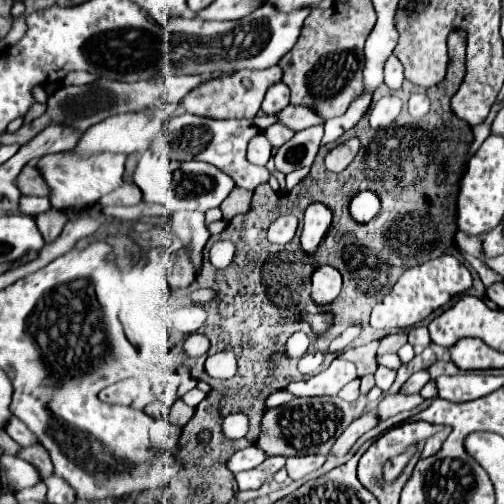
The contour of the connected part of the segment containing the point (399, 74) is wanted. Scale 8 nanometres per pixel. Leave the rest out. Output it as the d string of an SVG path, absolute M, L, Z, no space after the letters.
M388 56L388 60L384 62L384 84L392 90L398 90L404 82L404 70L402 64L396 56Z

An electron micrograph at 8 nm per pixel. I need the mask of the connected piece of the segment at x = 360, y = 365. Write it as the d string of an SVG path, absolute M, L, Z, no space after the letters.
M374 340L369 345L347 349L340 356L356 365L358 376L361 378L375 373L378 366L375 356L379 345L380 340Z

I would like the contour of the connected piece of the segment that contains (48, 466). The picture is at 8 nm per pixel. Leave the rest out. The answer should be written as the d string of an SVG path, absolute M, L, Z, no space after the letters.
M38 444L38 446L30 446L30 448L22 448L18 454L22 460L28 460L40 474L40 478L48 478L52 476L52 460L48 456L48 452Z

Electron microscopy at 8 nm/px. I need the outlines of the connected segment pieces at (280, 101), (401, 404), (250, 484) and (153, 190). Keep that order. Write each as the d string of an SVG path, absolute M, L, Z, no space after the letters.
M284 82L270 86L266 92L266 98L262 102L262 112L264 114L278 114L280 110L284 110L284 106L288 106L288 98L290 98L290 90Z
M388 394L380 404L378 404L378 416L382 420L398 414L398 412L406 412L406 410L412 410L416 408L418 404L422 404L424 398L420 394Z
M270 456L260 466L236 474L238 488L240 490L256 490L256 488L260 488L266 480L270 480L284 466L284 462L286 462L284 456Z
M144 152L138 158L136 172L132 180L144 194L146 202L162 204L170 212L178 210L200 210L206 212L210 208L218 208L222 200L234 188L234 180L220 172L216 166L208 166L206 162L170 162L168 156L156 156L154 152Z

